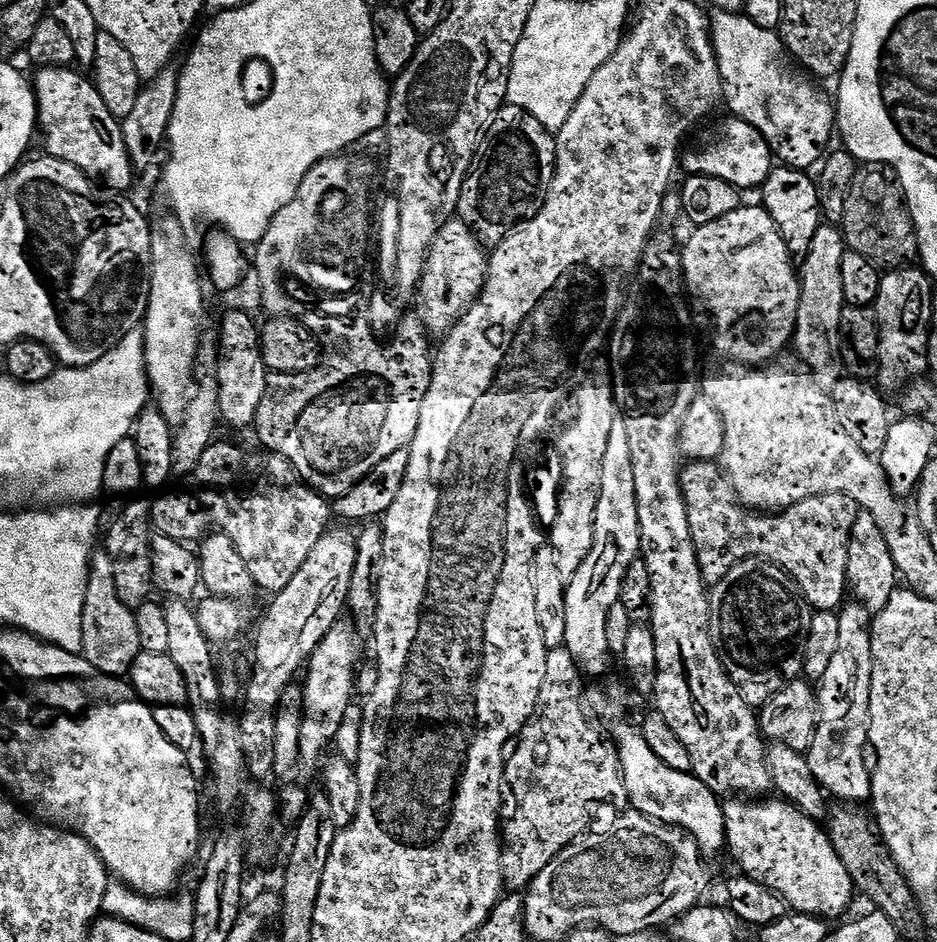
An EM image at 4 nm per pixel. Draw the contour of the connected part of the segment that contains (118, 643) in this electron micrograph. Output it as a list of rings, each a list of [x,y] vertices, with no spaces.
[[[93,551],[92,565],[88,571],[86,602],[82,606],[82,655],[103,675],[123,677],[142,650],[140,624],[136,621],[136,616],[137,613],[127,608],[122,598],[118,598],[118,589],[114,587],[114,562],[110,562],[107,551]]]

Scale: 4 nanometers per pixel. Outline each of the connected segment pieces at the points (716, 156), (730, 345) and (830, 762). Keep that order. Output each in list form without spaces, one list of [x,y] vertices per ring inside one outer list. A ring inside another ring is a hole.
[[[728,118],[728,121],[717,130],[712,144],[704,144],[701,148],[694,149],[685,160],[684,157],[682,160],[682,168],[685,168],[685,173],[699,174],[701,177],[711,178],[721,185],[731,186],[736,190],[741,190],[740,188],[759,189],[765,178],[772,172],[773,167],[774,157],[766,138],[762,138],[762,134],[758,134],[758,130],[754,130],[754,126],[735,118]]]
[[[737,206],[733,212],[723,213],[717,220],[708,220],[688,241],[683,241],[682,251],[680,252],[680,270],[682,273],[682,284],[686,289],[686,296],[692,299],[692,308],[690,304],[690,312],[696,315],[696,320],[712,335],[712,344],[720,352],[725,352],[730,359],[736,360],[740,366],[764,366],[772,360],[785,347],[789,347],[792,334],[796,330],[796,315],[798,314],[798,306],[800,305],[800,278],[798,275],[797,265],[794,263],[794,257],[788,251],[786,242],[782,238],[782,234],[778,230],[778,226],[774,222],[774,218],[770,218],[770,214],[763,206],[756,208],[744,208]]]
[[[844,606],[838,612],[838,650],[834,650],[834,654],[830,658],[830,666],[827,667],[824,677],[818,681],[818,695],[820,714],[817,722],[816,733],[813,736],[812,745],[807,750],[808,765],[814,774],[816,781],[820,783],[821,788],[829,797],[837,796],[837,801],[840,802],[860,802],[856,800],[864,800],[864,802],[871,801],[872,798],[872,774],[870,771],[870,764],[864,761],[864,748],[866,752],[866,745],[868,744],[868,699],[870,698],[870,682],[872,681],[872,634],[870,631],[870,622],[868,614],[858,606]]]

